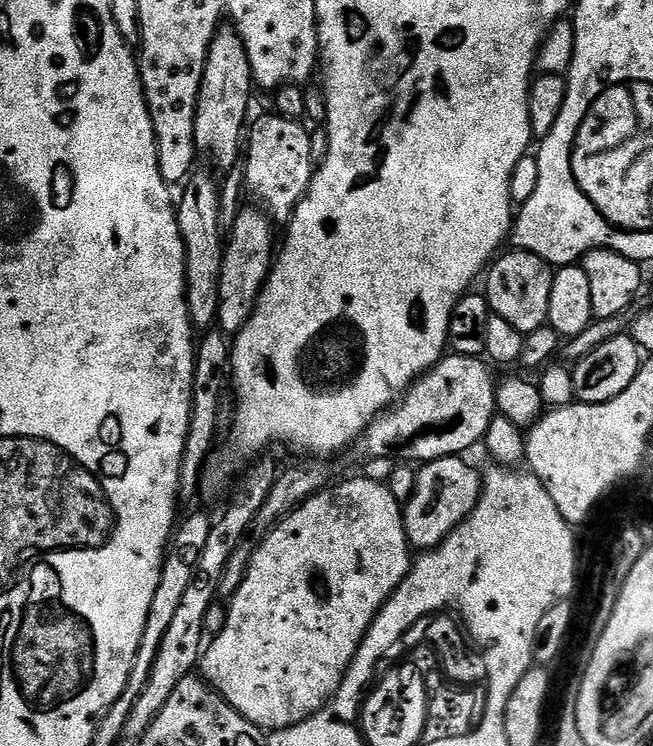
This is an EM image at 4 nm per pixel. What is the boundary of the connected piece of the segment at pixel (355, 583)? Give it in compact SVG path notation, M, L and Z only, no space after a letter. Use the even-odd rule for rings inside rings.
M364 476L358 477L357 480L344 480L341 484L337 484L336 482L327 488L321 489L320 492L314 493L307 500L302 501L301 504L297 505L297 507L293 509L292 512L288 512L286 515L281 516L281 518L277 520L272 527L268 528L267 531L263 533L264 541L262 541L260 545L257 543L255 547L253 547L252 557L249 559L249 566L245 572L245 576L242 578L242 584L238 586L237 592L233 594L232 598L227 601L226 606L228 606L228 613L224 616L224 625L221 626L220 633L218 633L217 636L209 642L209 644L207 641L206 647L203 649L202 668L204 664L204 672L202 671L202 676L203 679L211 685L211 687L215 688L216 691L220 693L220 696L235 712L242 714L242 718L249 720L257 729L268 728L267 730L275 730L278 728L288 728L291 725L297 724L297 722L304 720L305 717L314 715L317 710L329 703L334 693L337 689L339 689L336 687L338 687L342 682L345 683L346 673L352 663L352 660L361 651L360 638L363 636L364 630L371 624L372 618L375 616L376 611L385 605L385 602L388 597L391 596L393 589L395 589L397 585L404 580L404 575L408 572L410 567L410 555L408 556L408 552L410 553L410 545L408 543L408 536L404 532L404 522L402 519L401 508L401 501L396 500L394 498L394 494L390 494L387 483L380 481L379 484L378 481L367 480Z

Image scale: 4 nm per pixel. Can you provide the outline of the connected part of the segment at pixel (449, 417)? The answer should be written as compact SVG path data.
M455 354L443 357L413 381L394 405L371 420L357 437L354 450L372 458L399 454L399 459L414 464L467 453L475 443L483 441L496 414L496 380L485 365L479 357Z

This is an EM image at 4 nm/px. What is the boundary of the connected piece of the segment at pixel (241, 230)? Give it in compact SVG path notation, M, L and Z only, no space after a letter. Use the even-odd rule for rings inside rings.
M244 206L240 208L232 228L226 232L226 243L220 253L220 285L216 307L216 324L224 334L239 332L252 316L252 309L274 259L272 228L274 229L274 226L267 212Z

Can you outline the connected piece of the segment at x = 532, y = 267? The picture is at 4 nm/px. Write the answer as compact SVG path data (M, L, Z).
M508 250L508 253L502 256L487 269L488 281L482 289L491 315L506 318L506 322L510 322L514 330L525 334L545 327L548 322L553 269L542 258L529 252Z

